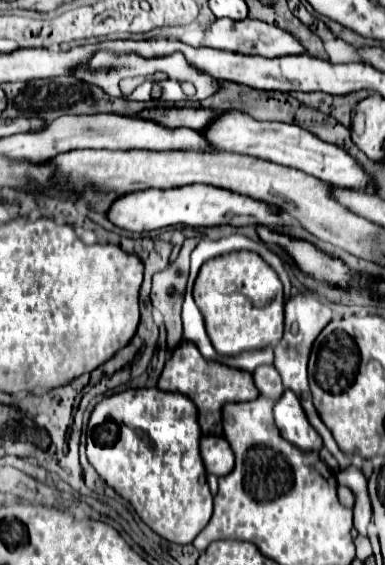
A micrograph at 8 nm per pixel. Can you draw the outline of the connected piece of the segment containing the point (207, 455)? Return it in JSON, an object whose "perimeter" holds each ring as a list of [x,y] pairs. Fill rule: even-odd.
{"perimeter":[[[205,435],[201,437],[201,459],[207,469],[207,473],[213,473],[217,477],[227,475],[233,469],[233,451],[225,437],[219,435]]]}

